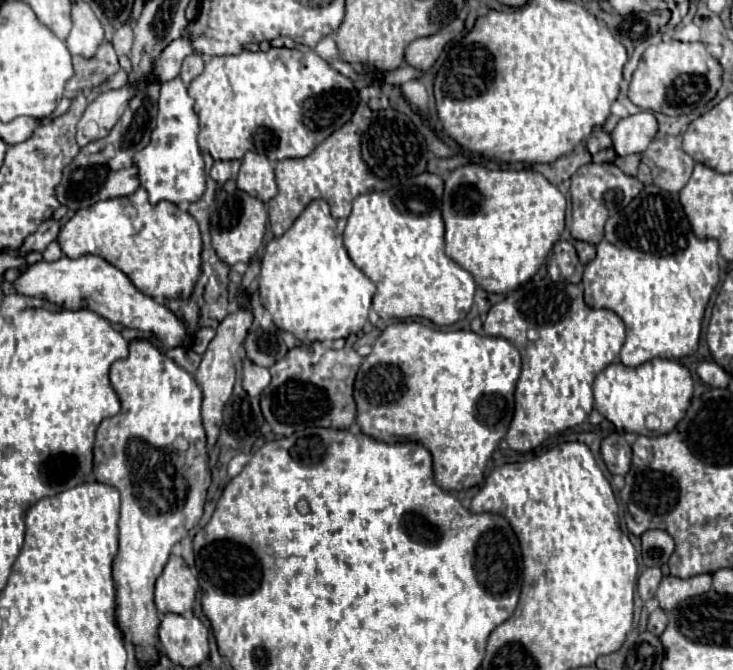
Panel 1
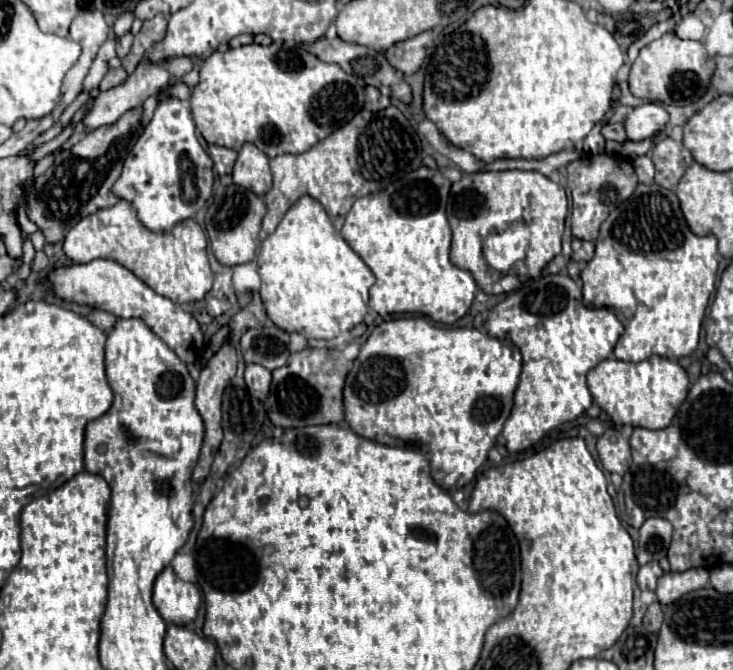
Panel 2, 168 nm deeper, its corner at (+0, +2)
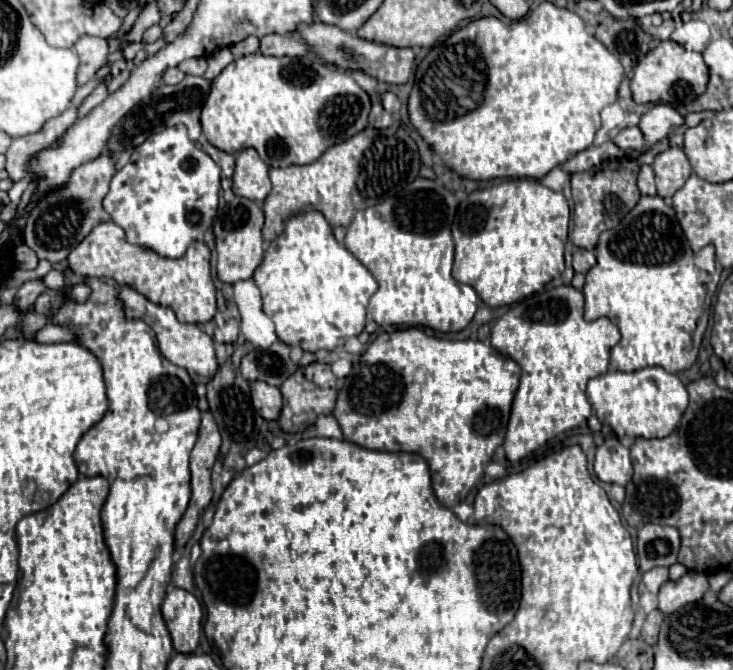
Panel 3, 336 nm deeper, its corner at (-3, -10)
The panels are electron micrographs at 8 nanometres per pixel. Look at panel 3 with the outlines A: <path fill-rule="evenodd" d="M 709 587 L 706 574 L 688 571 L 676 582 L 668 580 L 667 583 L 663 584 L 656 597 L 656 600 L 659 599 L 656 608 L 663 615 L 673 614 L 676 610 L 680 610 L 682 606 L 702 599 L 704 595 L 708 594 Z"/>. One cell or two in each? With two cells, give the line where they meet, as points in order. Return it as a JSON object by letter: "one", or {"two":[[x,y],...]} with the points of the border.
{"A":"one"}

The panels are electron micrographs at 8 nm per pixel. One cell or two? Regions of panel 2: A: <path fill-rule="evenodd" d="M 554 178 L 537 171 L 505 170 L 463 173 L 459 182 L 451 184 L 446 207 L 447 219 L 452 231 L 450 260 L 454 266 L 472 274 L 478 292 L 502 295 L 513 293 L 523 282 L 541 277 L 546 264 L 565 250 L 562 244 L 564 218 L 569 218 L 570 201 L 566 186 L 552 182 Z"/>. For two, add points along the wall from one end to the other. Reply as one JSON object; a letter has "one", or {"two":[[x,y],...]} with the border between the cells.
{"A":"one"}

